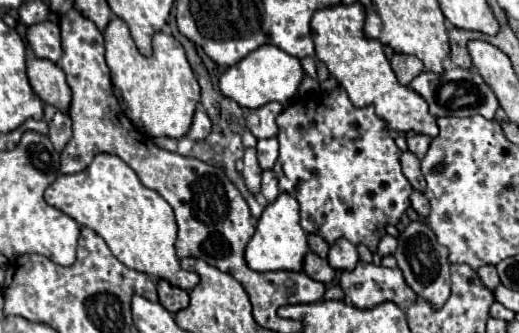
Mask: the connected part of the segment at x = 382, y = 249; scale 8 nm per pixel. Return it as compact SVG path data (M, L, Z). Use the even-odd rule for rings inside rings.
M385 234L381 238L381 244L379 244L379 254L381 256L387 256L387 254L393 254L397 248L397 238L391 236L391 234Z

